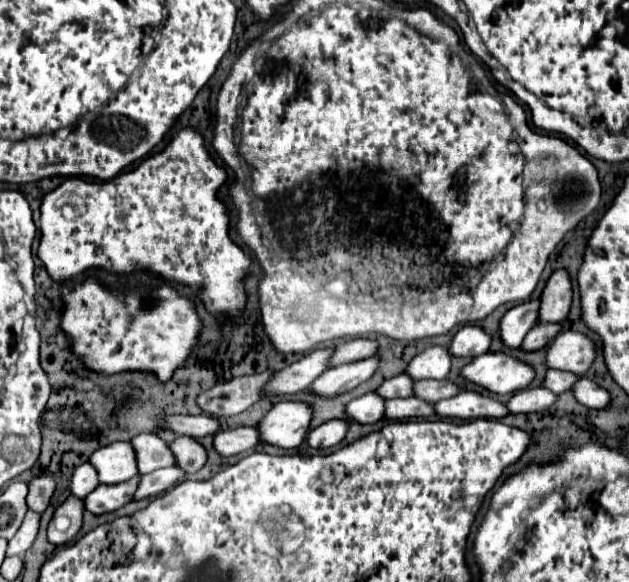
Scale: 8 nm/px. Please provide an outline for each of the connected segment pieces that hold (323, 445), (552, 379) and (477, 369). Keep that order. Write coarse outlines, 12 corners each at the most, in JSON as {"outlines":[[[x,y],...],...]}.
{"outlines":[[[346,419],[312,429],[306,443],[314,449],[338,445],[348,429]],[[548,371],[542,387],[560,395],[570,391],[578,375]],[[506,353],[474,357],[466,381],[496,395],[526,389],[530,365]]]}

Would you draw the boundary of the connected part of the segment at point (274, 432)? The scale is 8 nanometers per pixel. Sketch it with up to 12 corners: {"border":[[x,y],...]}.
{"border":[[280,401],[256,425],[262,443],[296,449],[310,405]]}

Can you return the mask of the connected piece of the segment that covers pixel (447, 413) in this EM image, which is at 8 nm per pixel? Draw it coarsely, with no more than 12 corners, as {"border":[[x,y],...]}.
{"border":[[462,391],[434,403],[444,419],[500,419],[504,403]]}

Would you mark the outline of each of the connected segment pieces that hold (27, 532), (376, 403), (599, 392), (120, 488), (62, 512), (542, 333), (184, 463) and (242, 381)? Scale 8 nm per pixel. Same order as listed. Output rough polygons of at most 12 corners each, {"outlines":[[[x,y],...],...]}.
{"outlines":[[[28,511],[8,541],[8,557],[22,557],[38,535],[40,513]],[[366,393],[346,405],[346,419],[360,425],[384,417],[384,399]],[[580,377],[572,393],[590,409],[604,409],[608,391],[594,381]],[[138,477],[114,485],[98,485],[84,497],[94,515],[116,511],[132,501]],[[82,499],[56,507],[48,541],[68,545],[82,527]],[[538,323],[522,341],[522,351],[542,349],[560,331],[558,323]],[[192,437],[168,447],[174,465],[194,473],[206,463],[204,447]],[[270,371],[218,383],[196,403],[214,419],[262,397]]]}

